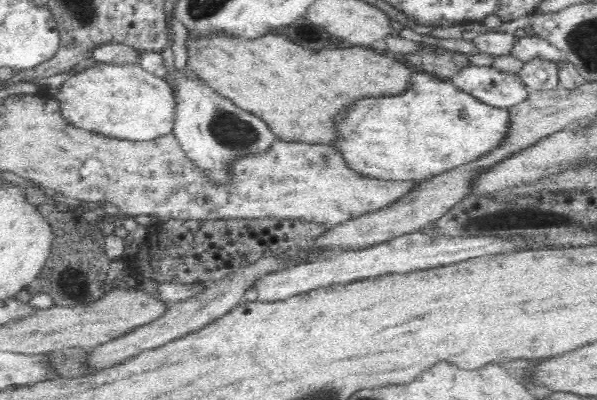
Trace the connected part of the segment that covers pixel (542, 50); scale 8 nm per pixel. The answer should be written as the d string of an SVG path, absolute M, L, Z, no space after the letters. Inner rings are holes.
M536 35L517 37L509 54L523 62L534 59L534 57L543 57L555 61L559 67L562 67L567 61L567 55L561 49Z

